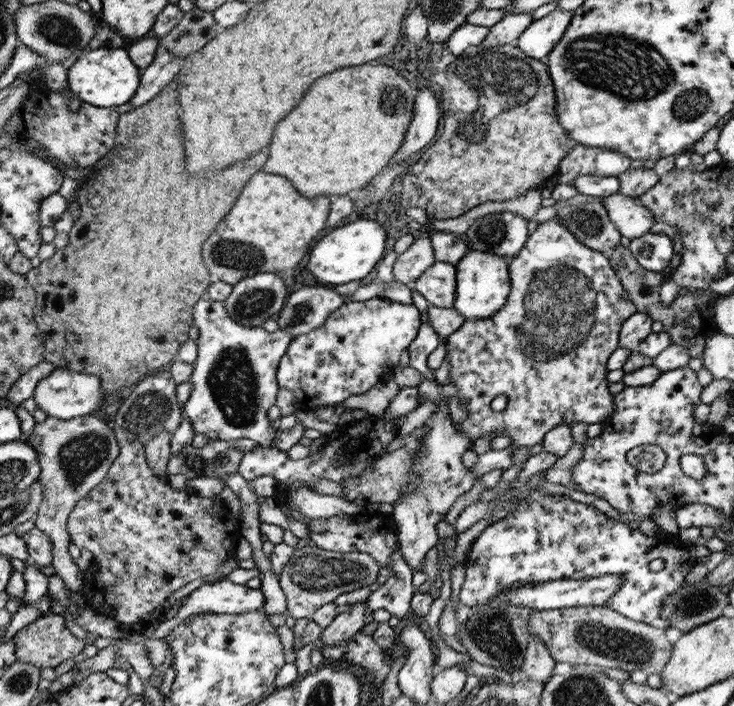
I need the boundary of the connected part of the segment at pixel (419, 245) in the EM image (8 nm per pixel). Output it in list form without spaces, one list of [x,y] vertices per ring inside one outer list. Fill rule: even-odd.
[[[428,237],[418,238],[398,255],[393,266],[394,279],[410,285],[435,262],[431,240]]]

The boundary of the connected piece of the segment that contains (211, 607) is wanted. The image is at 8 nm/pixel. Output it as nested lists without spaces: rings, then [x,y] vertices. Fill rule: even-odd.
[[[224,580],[216,584],[207,583],[200,588],[196,588],[190,596],[186,596],[182,603],[182,606],[178,608],[176,616],[169,619],[164,619],[163,622],[159,623],[159,627],[152,635],[154,639],[162,639],[167,637],[172,630],[180,623],[184,622],[191,614],[200,612],[220,613],[220,614],[246,614],[246,612],[264,612],[264,593],[260,587],[258,589],[252,589],[242,584],[234,584],[230,580]]]

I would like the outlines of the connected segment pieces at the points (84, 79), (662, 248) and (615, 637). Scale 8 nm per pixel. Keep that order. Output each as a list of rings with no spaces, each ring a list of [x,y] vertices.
[[[99,45],[94,50],[76,59],[67,70],[68,85],[75,97],[92,103],[92,106],[116,107],[126,104],[134,97],[141,80],[142,70],[134,66],[128,56],[128,47],[104,48]]]
[[[664,233],[645,234],[630,241],[629,249],[638,264],[646,270],[658,272],[667,270],[672,256],[678,249],[671,236]]]
[[[588,605],[534,611],[530,615],[528,629],[528,635],[542,640],[559,665],[567,663],[596,665],[604,669],[621,668],[628,674],[644,669],[647,674],[652,674],[655,668],[663,670],[672,655],[673,644],[666,638],[665,627],[636,622],[607,606]]]

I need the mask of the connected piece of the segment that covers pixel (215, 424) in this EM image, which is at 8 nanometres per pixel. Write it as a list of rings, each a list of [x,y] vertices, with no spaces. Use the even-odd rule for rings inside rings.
[[[200,298],[194,306],[194,322],[199,330],[196,344],[198,348],[196,360],[193,362],[192,392],[183,407],[183,414],[190,417],[195,435],[204,433],[210,437],[210,442],[222,440],[237,442],[238,439],[248,438],[264,448],[272,446],[279,439],[279,432],[274,430],[268,419],[268,410],[276,402],[278,394],[278,381],[276,372],[282,356],[288,352],[292,342],[292,333],[278,329],[267,332],[262,327],[249,327],[234,321],[221,302],[210,298]]]

